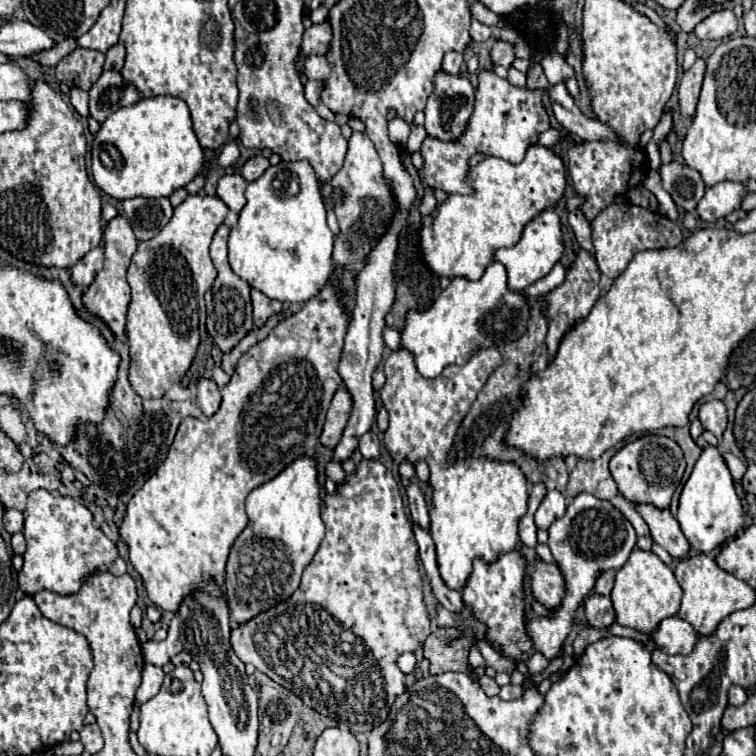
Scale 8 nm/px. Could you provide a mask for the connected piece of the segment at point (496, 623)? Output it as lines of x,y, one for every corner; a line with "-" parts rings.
511,550
499,560
487,564
485,560
475,558
473,560
473,572
467,578
467,584
463,586
463,604
471,610
473,618
485,624
485,636
487,642
499,650
501,656
511,658
513,662
527,662
529,656
535,650
533,640
527,632
527,618
525,618
525,590
523,590
523,578
529,562
525,554
519,550

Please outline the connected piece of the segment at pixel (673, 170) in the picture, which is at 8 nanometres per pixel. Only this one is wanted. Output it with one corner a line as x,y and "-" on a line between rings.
673,160
669,164
661,164
659,176
663,188
671,194
673,202
685,212
693,212
697,202
705,194
705,184
699,172
687,168
687,164
679,164

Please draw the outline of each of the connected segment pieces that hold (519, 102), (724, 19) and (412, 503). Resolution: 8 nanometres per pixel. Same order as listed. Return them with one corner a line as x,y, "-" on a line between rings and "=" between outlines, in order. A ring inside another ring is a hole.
481,70
477,76
479,84
475,88
475,112
467,122
467,132
459,140
435,140
427,136
421,144
423,180
435,188
445,190
447,194
471,194
473,188
465,182
469,172
469,160
475,154
497,156
511,164
519,164
531,144
539,140
539,134
549,130
549,114
543,106
543,92
529,90
527,86
519,88
509,84
507,78
495,76
491,70
=
719,10
719,12
713,12
711,16
707,16
707,20
701,20
697,26
695,26
695,36
697,38
725,38
725,36
731,36
733,32
737,30
737,18
733,14
733,10
=
411,484
407,488
407,498
409,498
409,510
413,516
413,522
419,524
423,530
429,530
429,512
427,512
423,494
421,494
417,484

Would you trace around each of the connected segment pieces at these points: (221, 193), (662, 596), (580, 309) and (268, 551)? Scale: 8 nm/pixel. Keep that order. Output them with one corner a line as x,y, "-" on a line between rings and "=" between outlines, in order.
225,174
219,180
217,196
229,206
231,212
239,214
247,202
245,200
245,188
247,188
247,180
243,180
241,174
=
637,546
633,548
627,564
617,570
615,586
611,590
611,602
615,608
617,622
621,626
629,626
645,634
651,634
663,618
675,616
679,612
681,596
683,590
675,580
673,570
665,566
661,558
651,550
641,550
=
579,250
573,266
567,270
565,282
559,288
555,288
553,292
545,294
545,302
547,302
545,314
551,318
551,322
549,322
549,334
547,334
547,340
545,342
547,342
547,352
549,352
551,358
555,358
557,348
559,348
563,336
579,320
585,320
587,312
591,312
593,304
597,302
597,298
599,298
599,276
601,276
601,272
599,272
599,268
595,264
595,258
589,256
585,250
=
299,456
299,460
293,460
283,472
279,472
279,476
255,488
247,496
247,516
249,516
247,530
239,534
239,538
235,540
233,552
229,554
227,576
225,576
231,616
239,624
251,620
269,606
287,600
291,592
297,590
305,566
311,562
313,554
317,552
325,536
325,524
321,520
321,492
317,484
317,458

